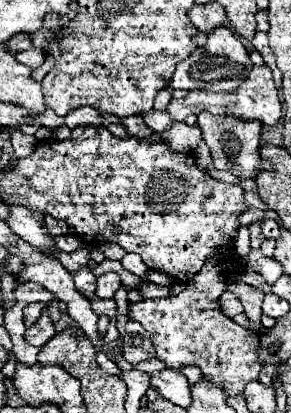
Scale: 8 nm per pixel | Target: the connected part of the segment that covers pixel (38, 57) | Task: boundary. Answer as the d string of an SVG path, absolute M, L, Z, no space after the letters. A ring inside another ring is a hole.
M30 48L30 50L24 50L24 52L18 52L16 54L16 60L26 64L28 68L38 68L42 62L44 62L44 52L38 50L38 48Z

